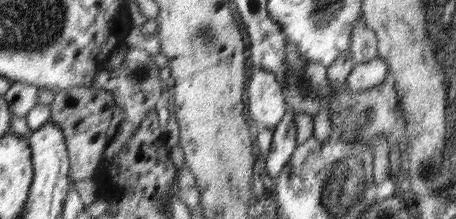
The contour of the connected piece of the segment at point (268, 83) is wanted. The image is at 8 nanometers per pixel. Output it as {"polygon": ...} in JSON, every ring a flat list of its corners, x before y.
{"polygon":[[263,68,253,70,247,86,247,110,259,129,274,129,289,110,282,89,274,72]]}

